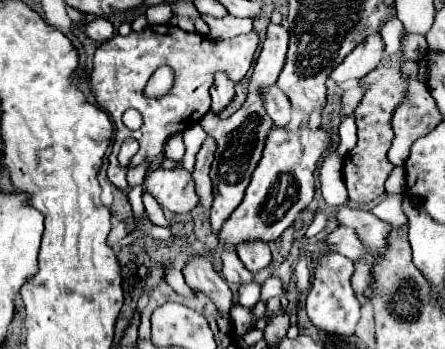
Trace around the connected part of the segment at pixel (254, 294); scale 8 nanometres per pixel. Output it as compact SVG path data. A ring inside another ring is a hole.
M255 282L241 285L238 290L238 304L244 308L252 308L260 298L261 286Z

